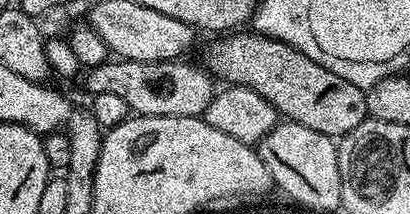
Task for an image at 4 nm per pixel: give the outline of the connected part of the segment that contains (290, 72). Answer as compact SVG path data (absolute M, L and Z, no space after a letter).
M227 33L216 38L219 40L215 48L208 53L205 67L216 80L224 79L224 84L253 89L272 103L284 120L332 137L348 135L368 118L366 90L345 81L345 77L337 77L337 73L325 69L288 43L258 33L239 34L243 33Z

